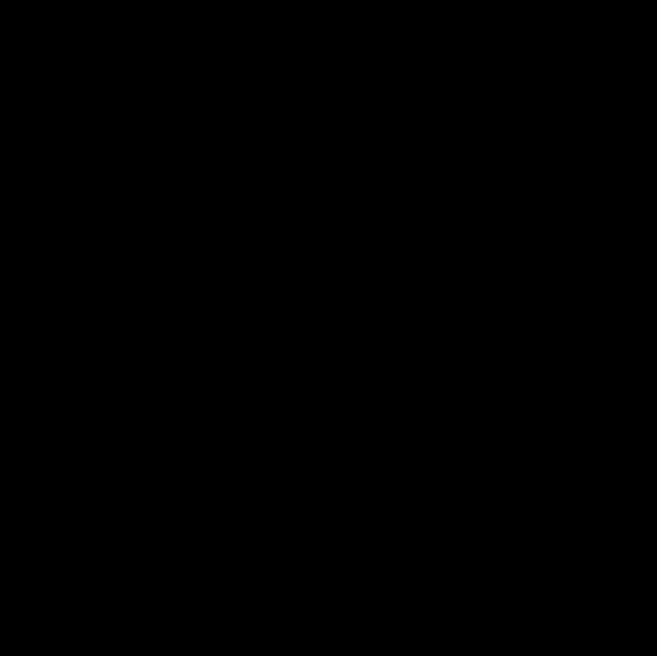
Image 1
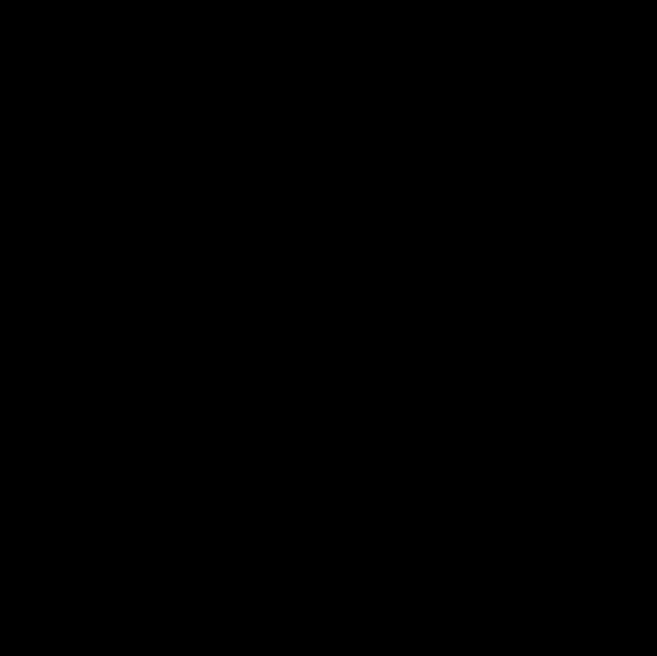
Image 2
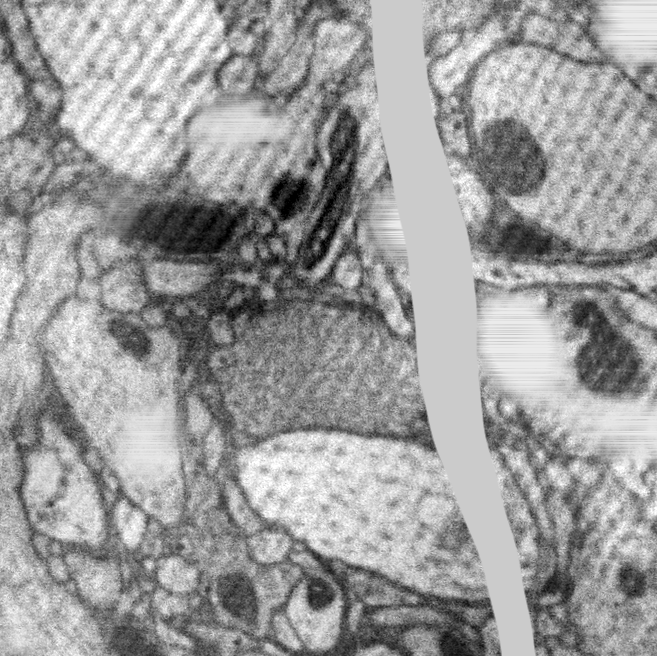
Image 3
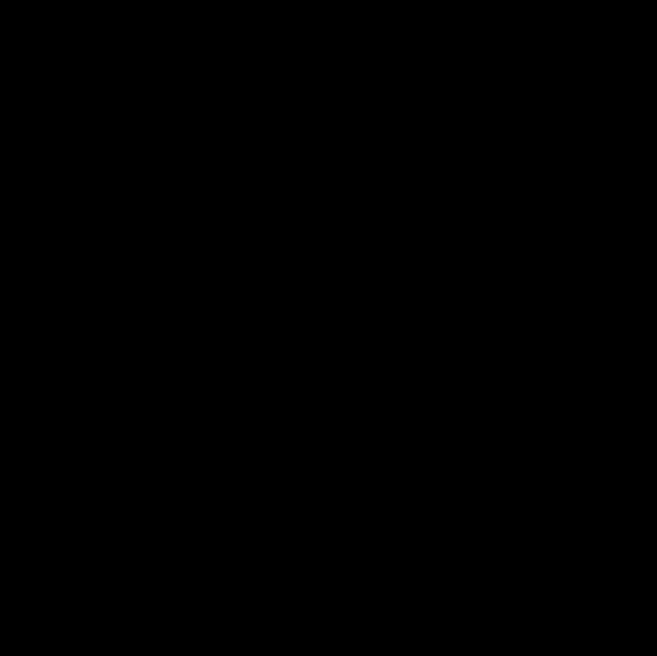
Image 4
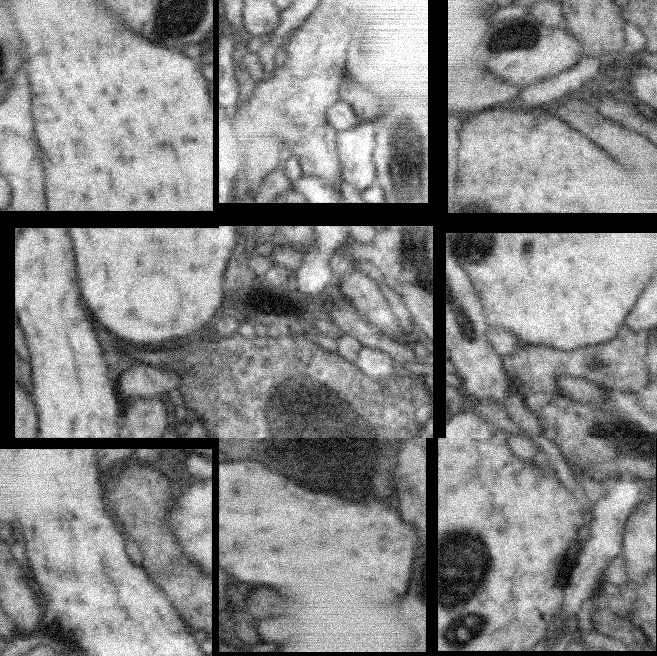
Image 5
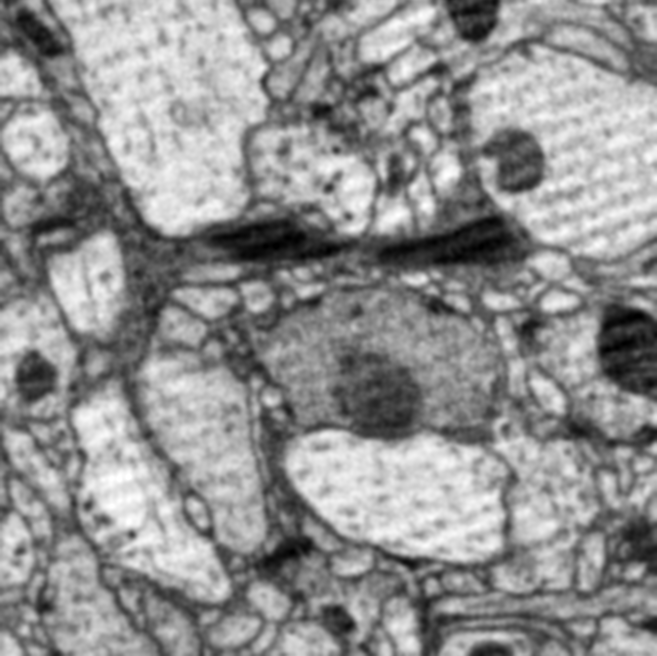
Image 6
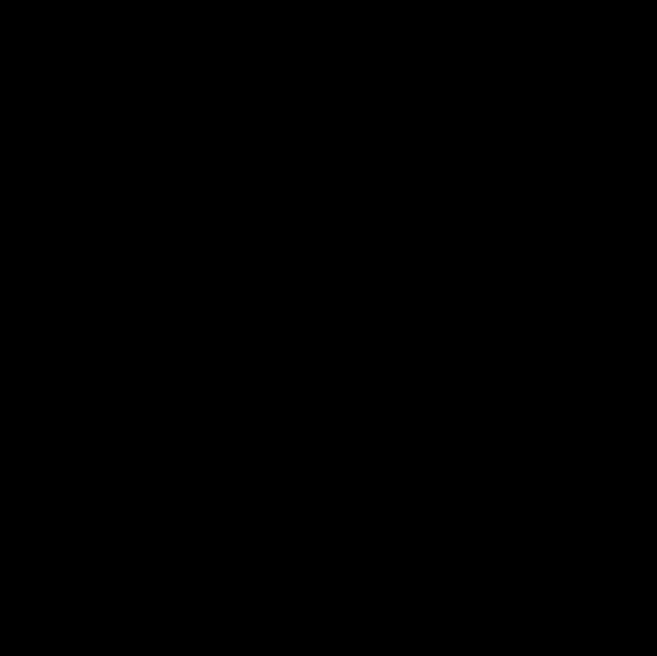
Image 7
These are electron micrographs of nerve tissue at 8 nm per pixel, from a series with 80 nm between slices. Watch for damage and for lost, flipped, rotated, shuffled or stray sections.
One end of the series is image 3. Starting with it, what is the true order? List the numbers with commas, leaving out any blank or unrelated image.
3, 6, 5

